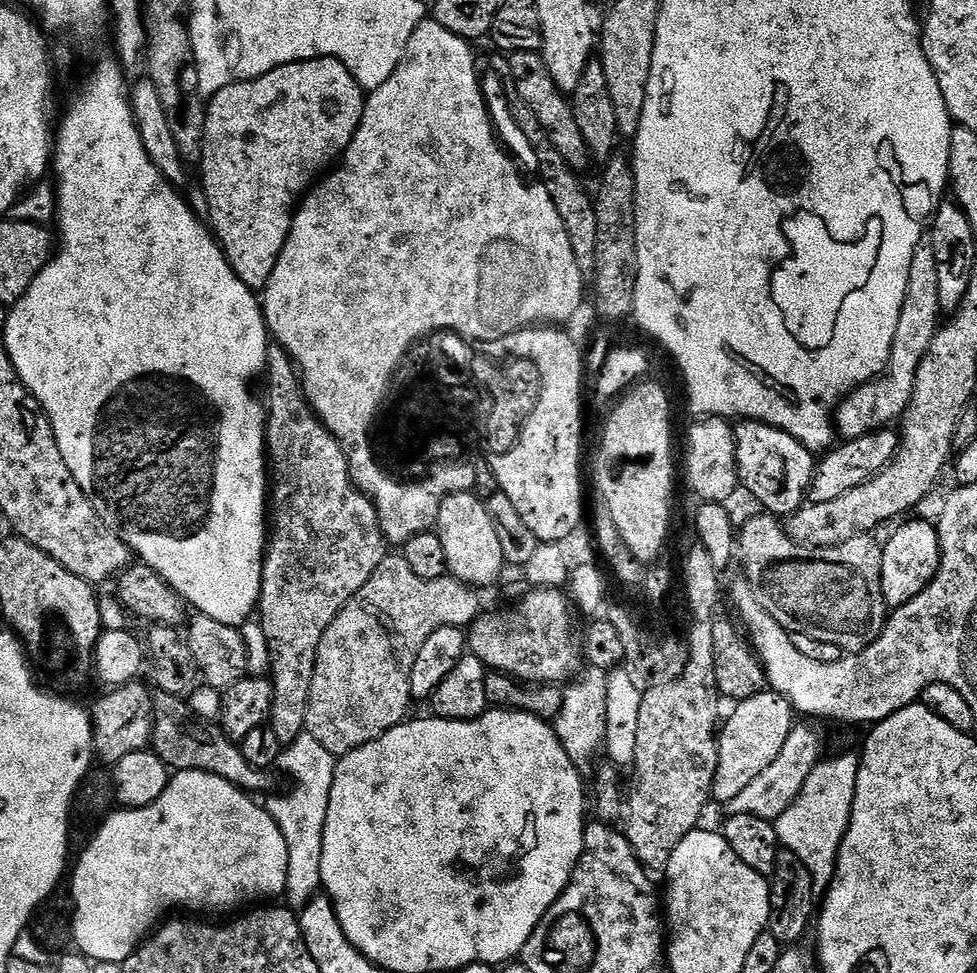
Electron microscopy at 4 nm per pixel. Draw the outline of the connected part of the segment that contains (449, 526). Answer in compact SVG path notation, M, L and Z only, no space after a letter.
M459 492L447 496L442 502L442 510L438 510L434 531L442 538L442 547L446 549L449 573L462 583L481 590L494 583L500 571L505 571L502 546L498 543L498 534L494 534L494 522L490 522L484 500L476 494Z

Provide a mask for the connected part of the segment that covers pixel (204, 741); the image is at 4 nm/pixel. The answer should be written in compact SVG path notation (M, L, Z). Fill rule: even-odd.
M157 691L152 698L152 743L156 755L172 770L209 772L239 788L241 792L268 794L276 780L267 768L255 768L246 762L239 743L225 734L219 723L207 724L181 697Z

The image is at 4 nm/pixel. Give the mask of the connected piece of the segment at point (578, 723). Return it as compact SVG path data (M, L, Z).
M587 665L578 677L569 681L564 688L563 706L553 723L556 737L562 742L567 757L581 775L591 775L596 768L599 752L604 748L606 736L606 702L608 701L608 672Z

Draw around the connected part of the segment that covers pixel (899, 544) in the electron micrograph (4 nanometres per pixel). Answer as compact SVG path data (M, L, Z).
M908 518L899 525L900 529L882 547L882 594L889 609L901 608L906 602L918 598L940 569L940 534L935 523Z

